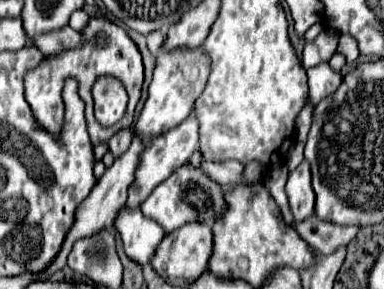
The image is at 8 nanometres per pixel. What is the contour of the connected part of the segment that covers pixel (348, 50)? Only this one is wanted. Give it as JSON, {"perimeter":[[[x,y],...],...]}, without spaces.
{"perimeter":[[[342,34],[340,36],[340,44],[338,44],[338,52],[342,52],[346,56],[346,62],[354,62],[358,58],[358,42],[348,36],[348,34]]]}

